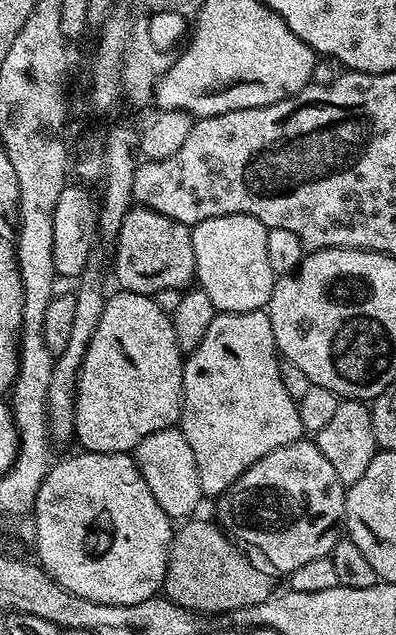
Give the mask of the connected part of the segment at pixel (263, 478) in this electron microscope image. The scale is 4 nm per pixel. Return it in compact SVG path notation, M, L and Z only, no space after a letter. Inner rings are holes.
M300 439L285 447L277 447L277 451L269 451L269 455L253 463L249 471L242 473L217 498L216 505L219 506L216 507L214 516L228 537L244 546L256 545L263 552L262 560L276 574L289 575L297 571L297 567L309 563L309 559L326 557L330 554L341 536L346 498L345 486L341 483L341 479L337 479L337 471L333 471L329 459L321 455L314 440Z

